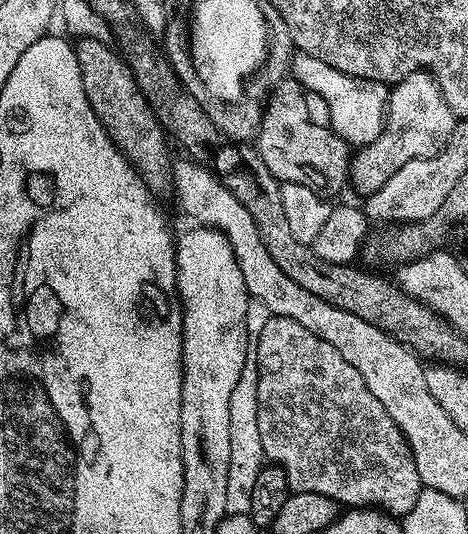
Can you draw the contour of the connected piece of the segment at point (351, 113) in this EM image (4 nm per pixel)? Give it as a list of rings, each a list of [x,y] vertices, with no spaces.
[[[298,52],[295,55],[293,79],[299,80],[307,93],[313,94],[317,99],[323,100],[330,112],[330,127],[334,133],[341,137],[346,144],[359,148],[374,141],[385,127],[386,106],[390,99],[390,88],[380,80],[361,80],[359,76],[344,74],[318,58],[312,58],[307,52]]]

